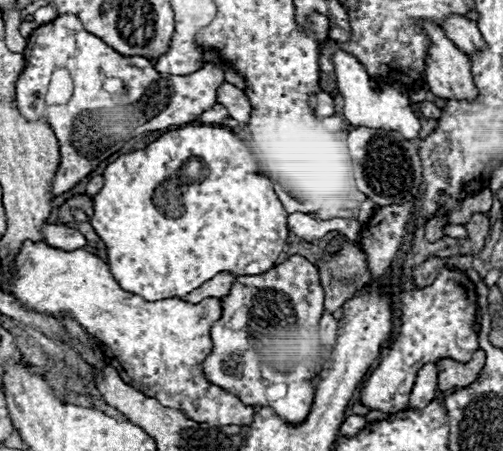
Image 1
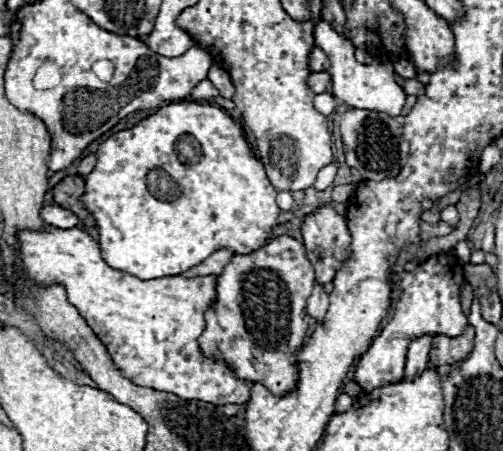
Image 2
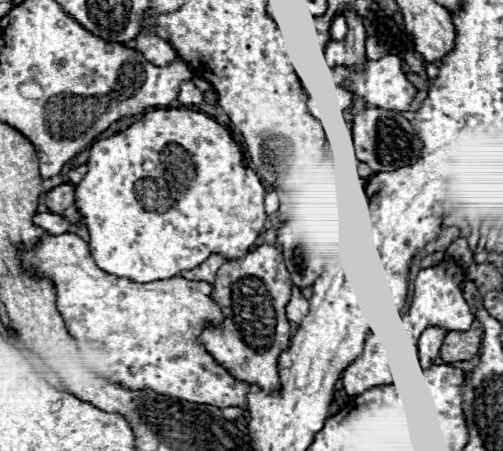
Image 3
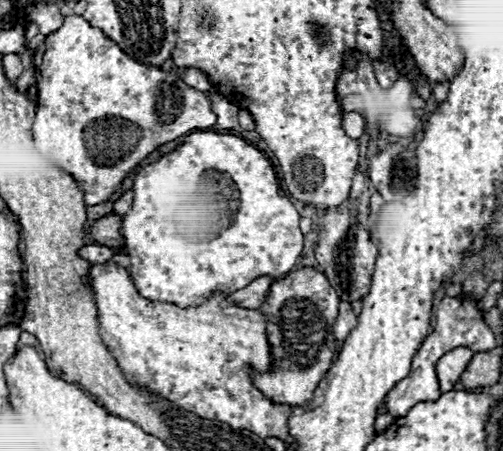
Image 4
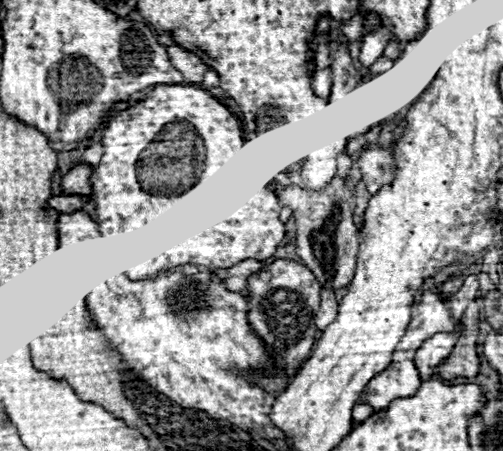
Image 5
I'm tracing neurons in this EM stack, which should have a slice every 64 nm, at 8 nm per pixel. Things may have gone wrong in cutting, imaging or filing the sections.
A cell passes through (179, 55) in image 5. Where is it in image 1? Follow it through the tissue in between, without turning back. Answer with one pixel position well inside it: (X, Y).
(217, 114)

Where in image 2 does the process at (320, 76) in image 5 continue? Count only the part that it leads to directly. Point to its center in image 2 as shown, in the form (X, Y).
(325, 103)

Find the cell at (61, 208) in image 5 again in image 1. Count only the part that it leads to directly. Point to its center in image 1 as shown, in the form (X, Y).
(59, 237)

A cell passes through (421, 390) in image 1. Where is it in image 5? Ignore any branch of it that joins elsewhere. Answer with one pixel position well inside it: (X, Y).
(435, 350)

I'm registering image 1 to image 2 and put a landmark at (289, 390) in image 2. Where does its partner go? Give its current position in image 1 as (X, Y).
(298, 412)

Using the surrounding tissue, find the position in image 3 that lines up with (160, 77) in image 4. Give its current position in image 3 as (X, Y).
(123, 52)

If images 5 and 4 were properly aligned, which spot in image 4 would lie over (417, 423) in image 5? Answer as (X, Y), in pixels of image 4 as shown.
(440, 431)

